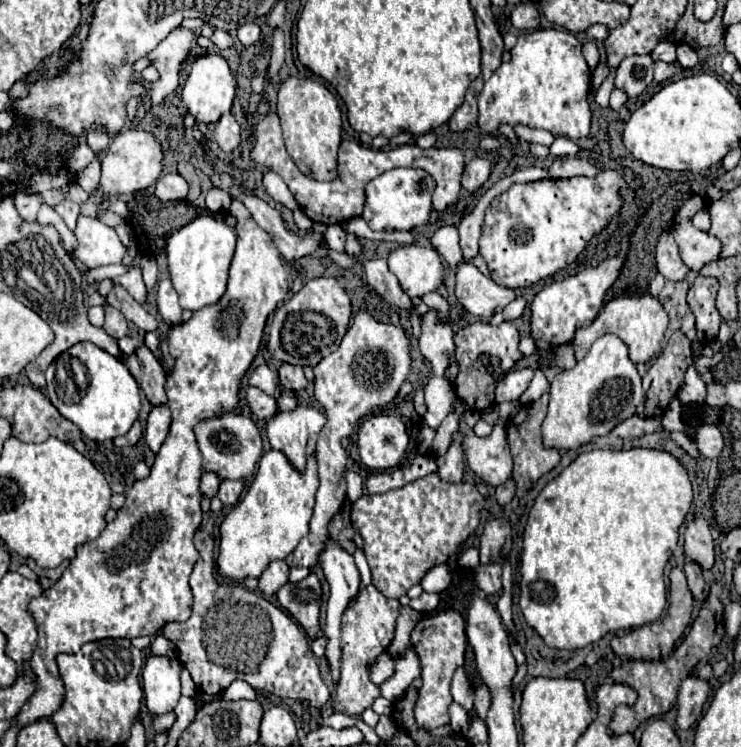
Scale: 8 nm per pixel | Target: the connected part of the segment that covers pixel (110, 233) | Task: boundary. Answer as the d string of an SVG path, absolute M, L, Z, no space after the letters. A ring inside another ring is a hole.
M79 217L75 235L79 239L79 247L75 257L87 267L99 267L109 263L121 263L125 255L125 245L117 237L115 229L89 217Z

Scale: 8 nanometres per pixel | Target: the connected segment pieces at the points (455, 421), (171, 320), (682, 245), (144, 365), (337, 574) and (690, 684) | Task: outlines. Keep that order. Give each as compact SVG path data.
M461 401L455 403L455 411L451 415L447 415L447 419L439 425L437 429L437 435L433 439L433 453L435 457L441 457L447 453L447 449L451 447L451 441L453 441L453 435L455 431L459 429L459 415L463 415L465 407Z
M161 279L159 291L157 291L157 305L159 305L159 313L167 325L173 327L173 325L181 323L181 305L179 305L179 297L177 297L177 291L175 291L171 279Z
M694 194L685 201L675 217L675 225L671 227L671 235L677 241L679 253L683 263L699 273L711 261L717 261L721 255L721 241L709 233L703 233L691 225L693 215L704 206L704 201L699 195Z
M143 347L137 353L137 359L141 363L141 371L143 371L143 379L141 379L141 389L145 391L147 399L151 401L151 405L167 405L167 395L165 395L165 383L167 383L167 373L163 369L163 365L155 359L155 355Z
M327 541L327 547L323 549L323 555L319 557L319 561L321 561L321 569L325 573L325 579L331 587L331 595L329 595L329 603L327 603L327 625L325 625L325 637L327 637L325 657L331 667L333 681L337 681L339 679L339 617L343 615L343 611L351 603L351 599L359 593L361 577L359 577L355 563L353 563L353 557L347 551L343 551L341 547L337 547L333 541Z
M687 677L679 689L679 705L677 705L677 727L687 731L699 721L703 713L703 705L709 695L709 683L699 677Z

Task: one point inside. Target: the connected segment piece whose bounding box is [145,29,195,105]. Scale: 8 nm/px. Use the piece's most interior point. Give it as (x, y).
(167, 56)

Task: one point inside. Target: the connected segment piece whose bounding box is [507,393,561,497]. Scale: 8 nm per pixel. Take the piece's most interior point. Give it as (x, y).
(532, 459)

